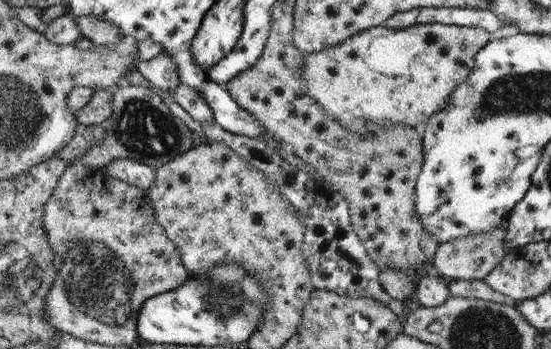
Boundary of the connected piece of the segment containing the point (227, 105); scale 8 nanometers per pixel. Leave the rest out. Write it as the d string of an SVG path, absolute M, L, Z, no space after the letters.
M207 80L196 90L199 90L199 96L211 110L214 123L223 130L252 139L264 136L265 128L249 112L238 106L223 84Z

